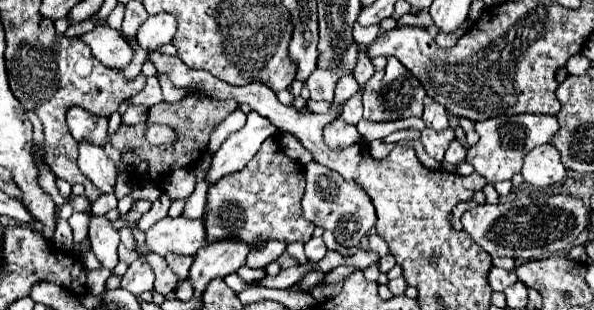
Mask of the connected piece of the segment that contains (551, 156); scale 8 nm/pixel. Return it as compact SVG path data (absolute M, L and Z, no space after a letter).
M551 143L531 149L523 159L521 175L535 187L547 187L555 181L561 181L561 177L565 175L565 167L561 163L559 151Z

